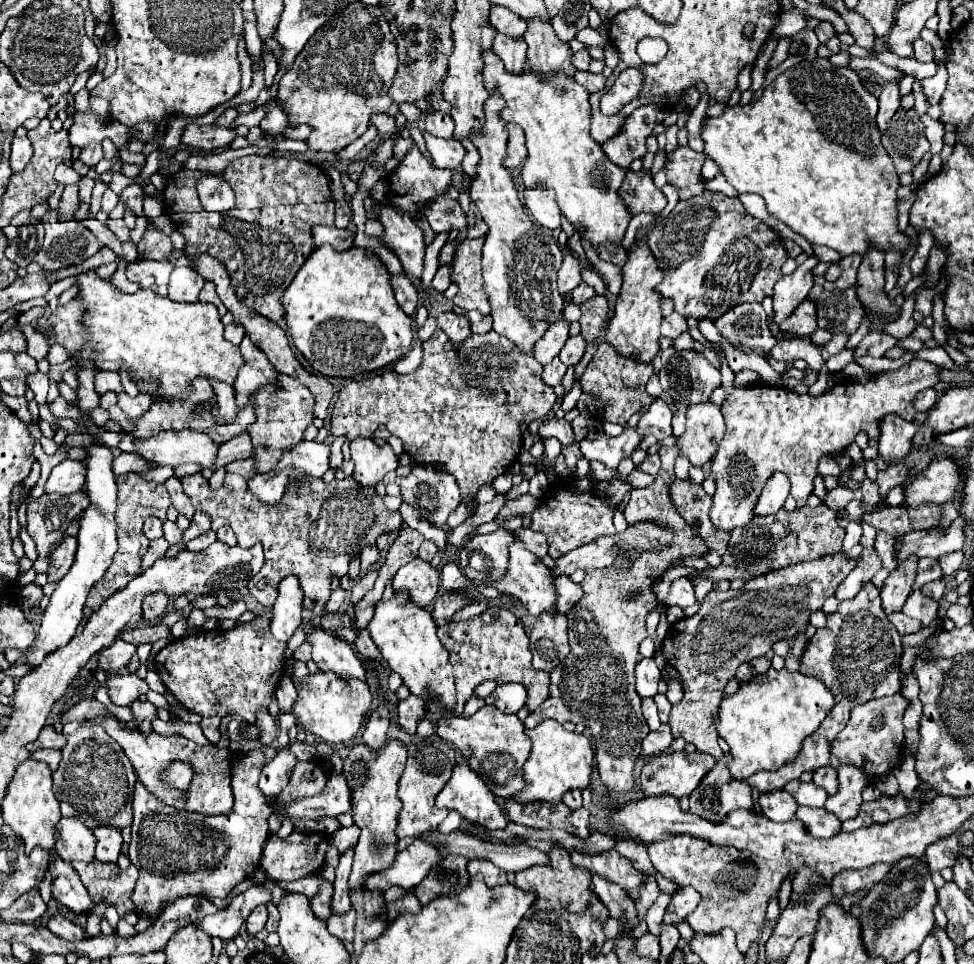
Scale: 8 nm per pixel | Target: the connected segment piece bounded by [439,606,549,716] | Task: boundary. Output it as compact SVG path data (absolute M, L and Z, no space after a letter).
M493 606L471 620L451 622L439 628L439 638L449 650L449 662L453 662L455 670L457 704L451 710L453 716L461 716L465 702L471 698L475 686L485 680L495 680L497 684L507 684L507 682L523 684L527 688L525 708L529 712L541 706L549 696L549 674L545 674L543 670L533 670L529 638L523 630L521 620L511 610Z

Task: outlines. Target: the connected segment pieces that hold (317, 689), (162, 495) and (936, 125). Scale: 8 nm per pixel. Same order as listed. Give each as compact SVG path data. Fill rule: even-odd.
M315 672L309 674L299 684L297 700L293 704L293 714L297 716L305 732L311 732L317 738L323 738L331 744L345 744L355 738L359 726L367 720L371 706L373 706L373 698L365 682L357 682L357 678L353 678L353 682L341 682L337 674Z
M129 472L129 474L123 474L117 478L117 488L119 488L119 496L117 496L117 542L119 542L119 548L113 556L113 564L107 568L105 576L101 578L101 582L97 582L97 586L93 586L93 590L89 592L89 608L84 610L83 619L78 626L78 634L83 631L83 628L91 614L101 606L101 602L113 594L115 590L121 590L125 588L137 574L139 574L139 568L141 568L141 558L143 554L147 552L147 538L143 536L142 528L143 523L148 517L156 517L161 521L166 521L166 513L171 505L170 496L163 484L157 484L157 482L147 482L143 480L141 476Z
M921 116L921 122L925 124L925 136L931 144L931 154L939 154L943 148L943 124L939 120L933 120L929 116Z

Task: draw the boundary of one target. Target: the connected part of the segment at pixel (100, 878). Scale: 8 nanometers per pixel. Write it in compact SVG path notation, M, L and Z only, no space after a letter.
M73 862L73 868L81 876L81 882L89 890L95 906L105 902L107 906L115 906L119 916L125 912L135 912L131 894L137 882L137 868L129 866L127 870L119 870L113 862Z

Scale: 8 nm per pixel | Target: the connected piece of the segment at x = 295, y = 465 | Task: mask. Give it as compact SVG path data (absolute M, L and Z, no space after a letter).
M303 440L297 446L291 446L289 450L285 450L285 454L281 456L279 464L273 470L263 472L263 474L255 474L253 478L249 478L247 488L257 500L261 500L265 504L277 504L277 502L281 502L281 498L283 498L283 494L285 494L285 490L289 488L291 482L321 478L329 470L329 454L331 454L331 448L327 444L317 444L317 442Z

